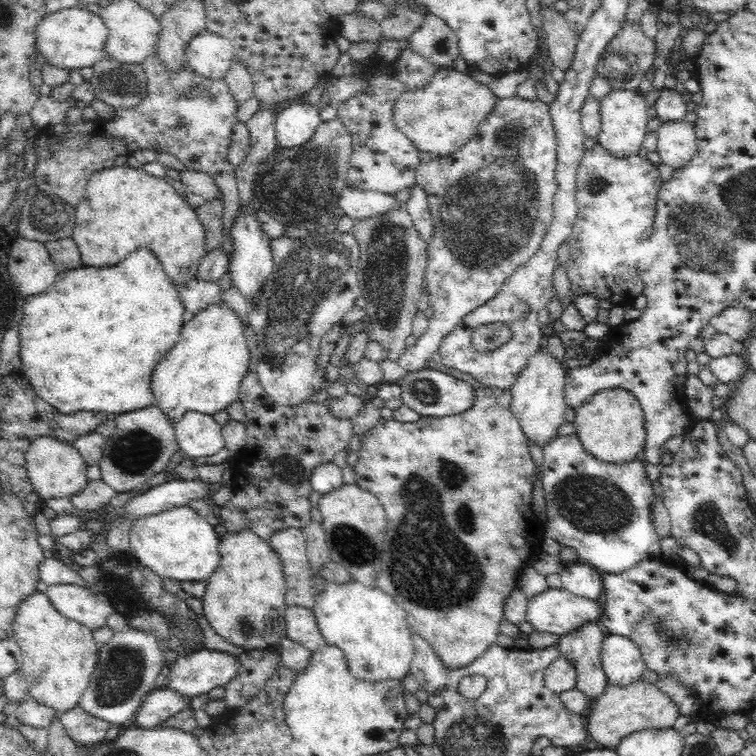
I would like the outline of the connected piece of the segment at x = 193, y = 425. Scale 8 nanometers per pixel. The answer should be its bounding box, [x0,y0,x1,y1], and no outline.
[173,412,224,459]

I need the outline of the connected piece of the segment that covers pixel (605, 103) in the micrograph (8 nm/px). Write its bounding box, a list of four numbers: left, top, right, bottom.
[595,89,649,159]

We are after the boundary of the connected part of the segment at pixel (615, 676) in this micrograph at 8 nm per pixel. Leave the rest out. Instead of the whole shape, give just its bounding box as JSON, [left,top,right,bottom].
[600,634,645,687]

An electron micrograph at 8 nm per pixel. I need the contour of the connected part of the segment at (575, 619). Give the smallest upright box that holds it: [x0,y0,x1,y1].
[525,587,603,637]

